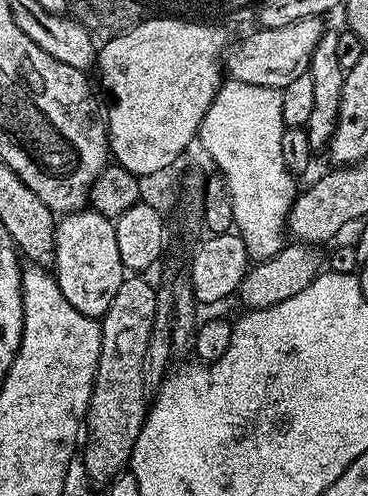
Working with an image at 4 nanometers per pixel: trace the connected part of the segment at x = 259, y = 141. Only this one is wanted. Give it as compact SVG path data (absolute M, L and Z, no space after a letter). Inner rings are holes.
M232 80L224 81L220 85L209 112L205 112L205 120L201 120L199 125L198 145L203 145L204 152L215 161L216 168L223 173L225 194L226 197L227 194L231 197L229 199L231 221L240 240L245 244L248 255L255 260L271 258L278 250L283 249L287 213L291 211L291 205L295 202L297 193L296 175L290 174L285 168L285 160L281 160L281 136L284 129L281 116L281 93L278 89Z

